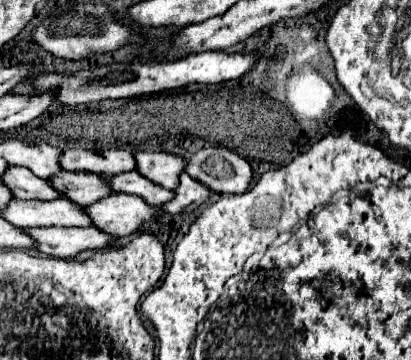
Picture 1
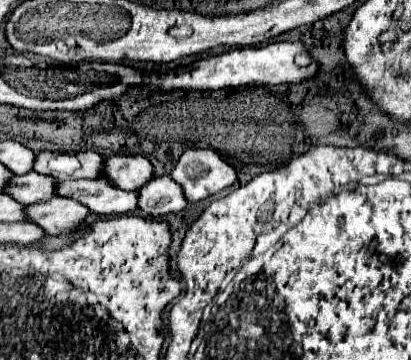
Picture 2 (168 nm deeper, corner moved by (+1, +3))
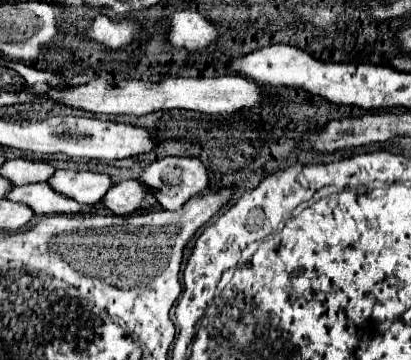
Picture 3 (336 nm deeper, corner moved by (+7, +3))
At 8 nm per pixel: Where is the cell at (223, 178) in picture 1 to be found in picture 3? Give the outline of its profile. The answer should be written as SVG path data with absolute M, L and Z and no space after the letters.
M161 157L141 173L139 181L153 193L161 209L177 211L185 201L205 191L207 169L199 159Z

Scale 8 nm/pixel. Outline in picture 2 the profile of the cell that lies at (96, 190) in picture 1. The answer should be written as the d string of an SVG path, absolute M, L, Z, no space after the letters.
M31 171L27 175L15 177L15 181L11 181L11 189L7 189L7 193L11 197L15 197L17 201L33 205L33 203L51 201L53 197L57 197L57 185L55 183L57 183L55 177Z

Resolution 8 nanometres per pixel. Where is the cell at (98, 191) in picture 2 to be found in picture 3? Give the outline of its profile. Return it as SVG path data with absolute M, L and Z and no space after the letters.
M33 183L33 185L23 185L23 187L13 187L5 195L7 201L23 203L31 207L33 213L37 215L53 215L53 213L89 213L93 205L77 205L77 201L69 201L69 197L61 197L59 193L53 193L49 185L45 183Z

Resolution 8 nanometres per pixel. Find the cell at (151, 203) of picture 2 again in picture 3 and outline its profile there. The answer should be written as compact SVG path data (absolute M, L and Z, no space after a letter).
M121 181L105 193L101 205L113 215L129 215L141 207L153 207L157 203L145 193L145 187L139 181Z

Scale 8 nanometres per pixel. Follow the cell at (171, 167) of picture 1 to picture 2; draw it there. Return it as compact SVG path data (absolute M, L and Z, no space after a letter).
M113 155L105 161L103 177L109 177L113 185L119 185L121 189L141 189L147 185L153 177L153 165L143 155Z

